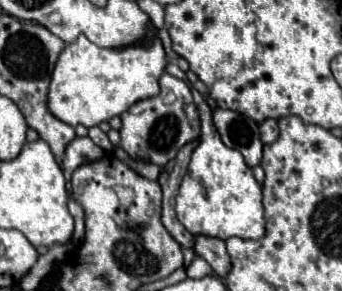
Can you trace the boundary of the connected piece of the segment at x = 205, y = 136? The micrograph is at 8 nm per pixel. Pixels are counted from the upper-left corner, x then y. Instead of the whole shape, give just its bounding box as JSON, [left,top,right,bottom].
[176,89,266,239]

